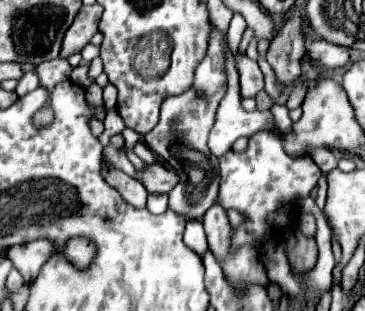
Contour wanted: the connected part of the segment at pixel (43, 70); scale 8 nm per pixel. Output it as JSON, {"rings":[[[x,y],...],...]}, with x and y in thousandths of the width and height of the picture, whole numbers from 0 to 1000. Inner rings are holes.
{"rings":[[[148,190],[148,196],[126,196],[126,203],[110,203],[110,209],[88,209],[88,203],[60,206],[60,225],[93,225],[104,228],[110,241],[110,273],[142,286],[153,267],[175,260],[192,248],[192,203],[181,190]]]}

